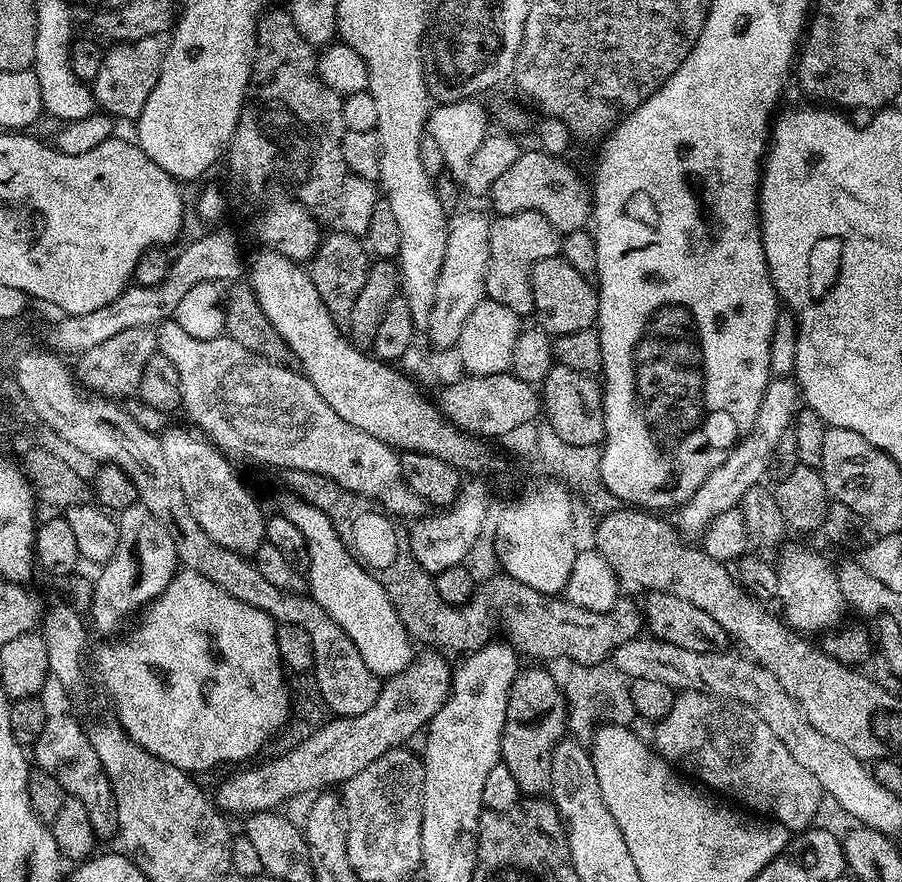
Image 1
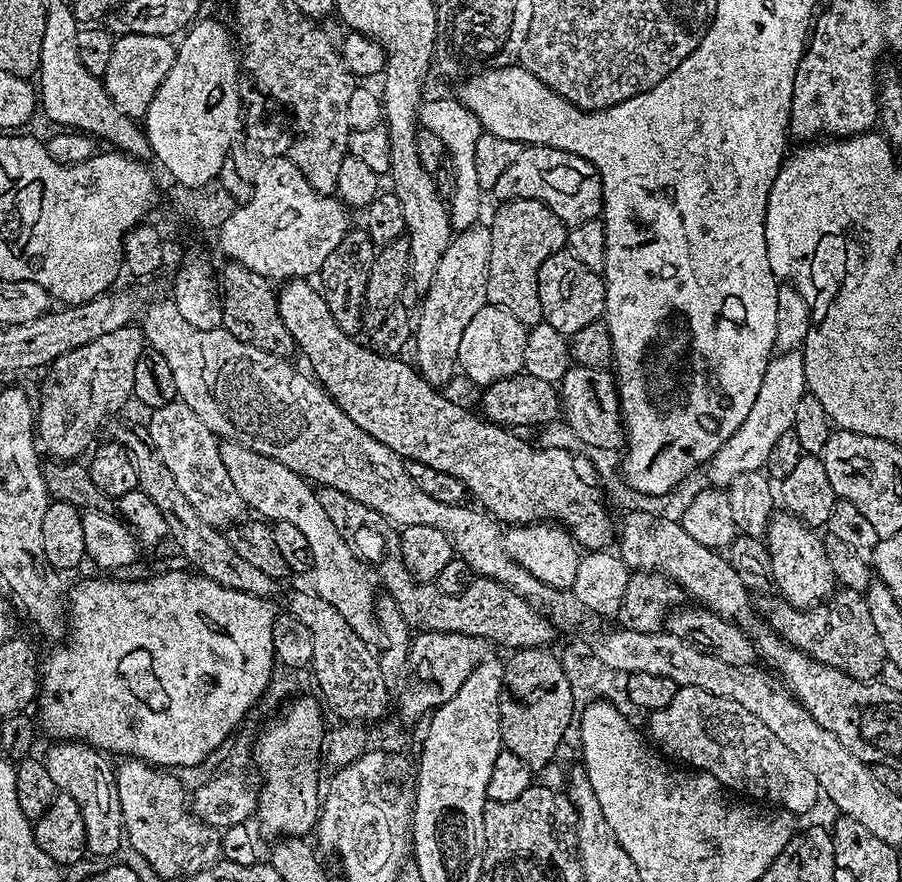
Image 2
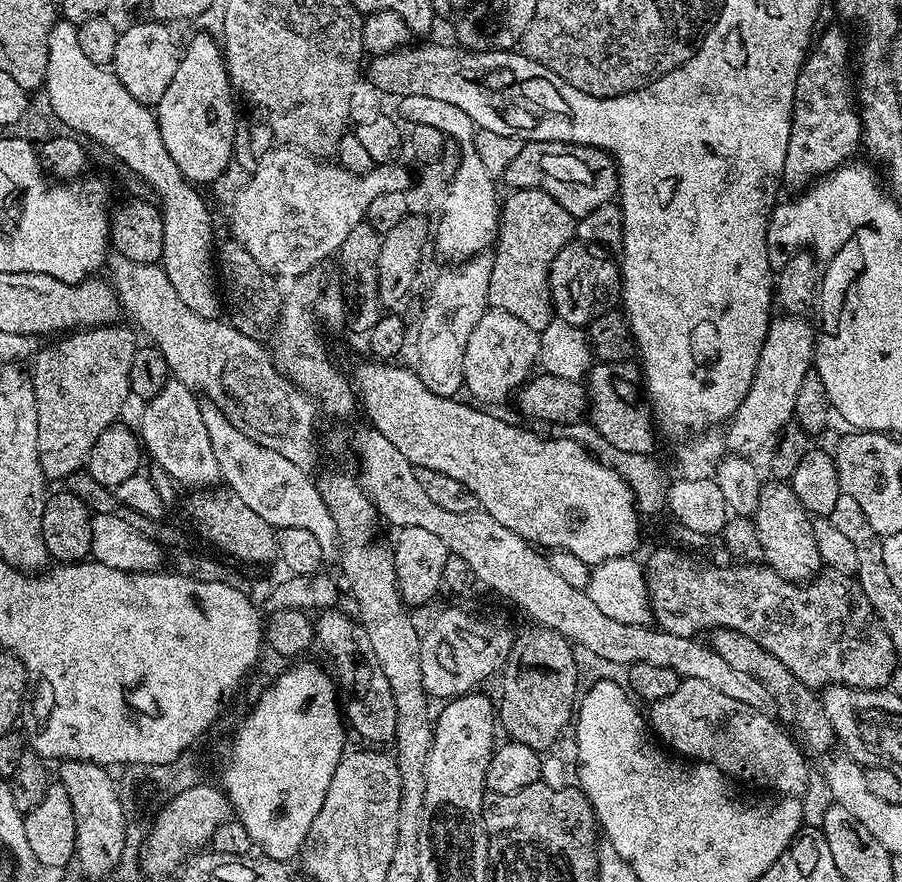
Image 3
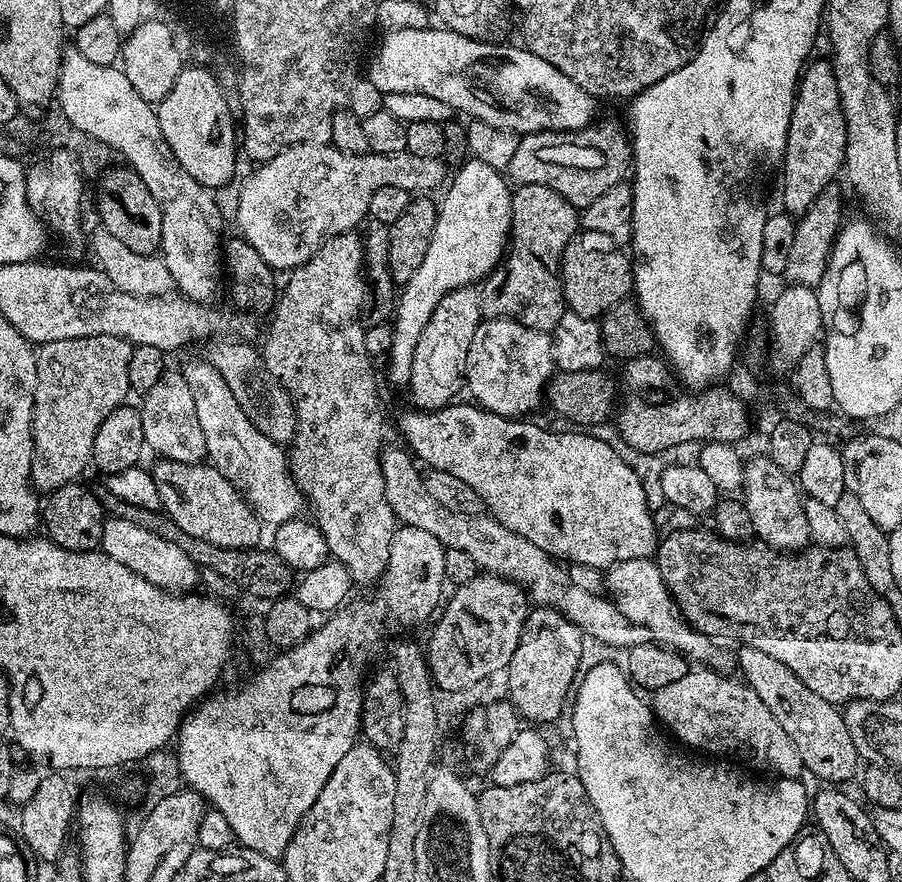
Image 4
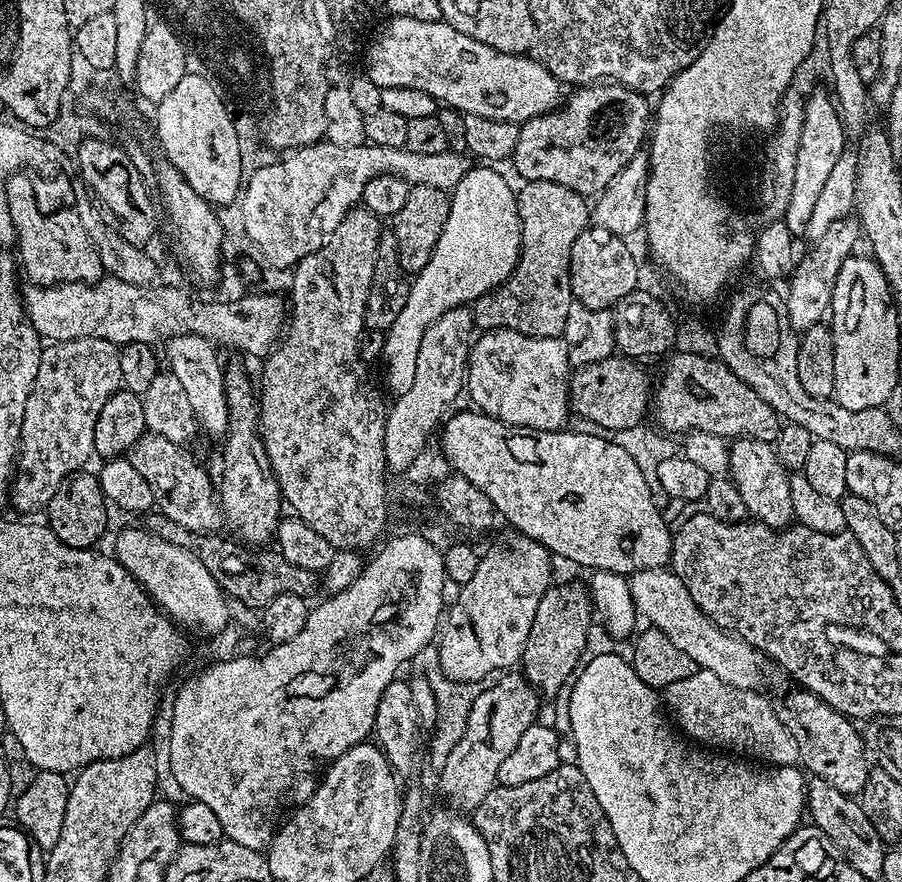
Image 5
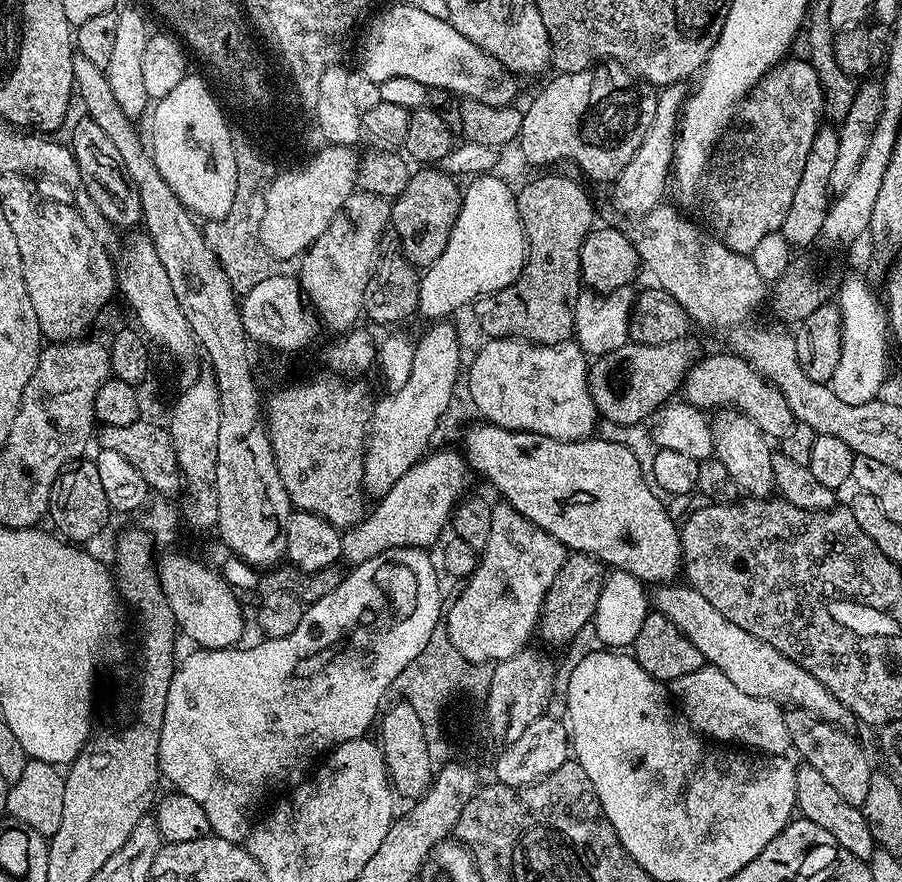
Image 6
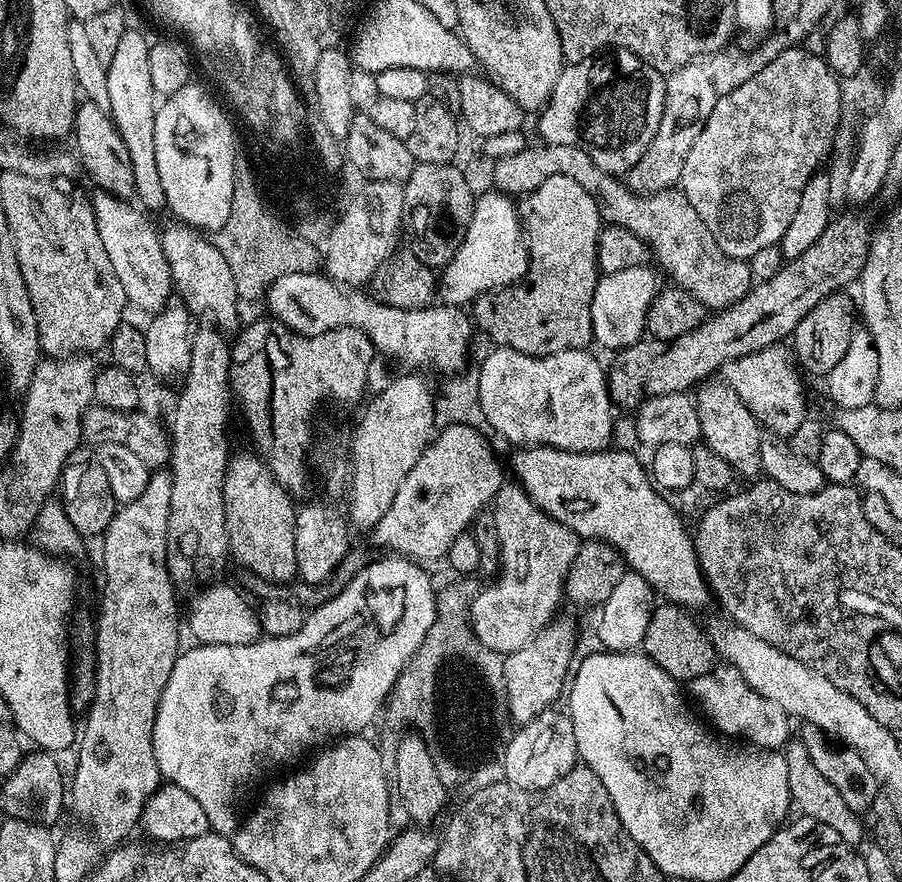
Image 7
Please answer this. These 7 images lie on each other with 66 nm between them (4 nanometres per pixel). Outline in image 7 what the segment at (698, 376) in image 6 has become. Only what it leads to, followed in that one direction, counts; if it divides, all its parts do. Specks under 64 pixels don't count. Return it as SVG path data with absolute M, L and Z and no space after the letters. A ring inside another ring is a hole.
M784 342L772 344L769 348L763 348L754 354L734 358L730 362L726 362L722 369L724 383L730 386L730 390L734 390L734 394L738 394L738 398L742 398L742 402L746 402L746 406L755 414L761 425L767 431L769 428L772 431L769 433L776 438L792 436L794 430L798 430L798 426L802 426L802 422L809 419L808 400L804 397L804 384L800 381L800 376L802 377L802 372L798 367L793 349Z

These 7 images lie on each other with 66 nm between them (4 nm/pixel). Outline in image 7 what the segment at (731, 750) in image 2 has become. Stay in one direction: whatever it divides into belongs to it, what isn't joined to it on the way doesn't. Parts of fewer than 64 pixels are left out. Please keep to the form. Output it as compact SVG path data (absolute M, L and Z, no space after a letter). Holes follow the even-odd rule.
M716 666L712 672L694 678L690 682L690 688L692 688L693 696L691 699L693 701L696 699L700 703L699 711L703 713L707 723L717 733L728 738L739 738L741 741L756 744L759 748L773 750L783 749L788 743L790 739L788 713L782 710L782 706L778 706L778 702L770 702L770 698L766 698L758 690L750 687L746 678L742 678L742 674L738 674L736 668Z

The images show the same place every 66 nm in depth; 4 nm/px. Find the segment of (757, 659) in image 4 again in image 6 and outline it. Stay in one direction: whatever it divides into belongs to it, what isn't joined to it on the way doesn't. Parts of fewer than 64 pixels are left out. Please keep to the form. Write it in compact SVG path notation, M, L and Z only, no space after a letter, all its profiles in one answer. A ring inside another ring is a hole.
M788 708L784 713L786 726L790 730L790 738L798 742L798 748L804 751L803 759L814 766L846 798L846 802L862 806L866 802L866 794L870 792L870 778L874 771L874 765L868 761L864 748L852 736L844 736L845 729L838 724L832 724L828 720L818 718L814 714L801 708Z

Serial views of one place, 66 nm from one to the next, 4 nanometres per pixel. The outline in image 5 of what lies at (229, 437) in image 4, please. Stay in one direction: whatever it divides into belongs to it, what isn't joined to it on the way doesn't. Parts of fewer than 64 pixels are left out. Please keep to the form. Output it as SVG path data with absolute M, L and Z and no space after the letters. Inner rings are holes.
M196 333L171 337L164 345L166 346L163 355L166 357L167 371L172 372L174 378L178 378L178 382L182 382L182 387L186 390L186 398L190 398L190 406L203 431L205 428L210 435L223 437L228 430L228 407L224 389L224 364L216 353L217 345Z

